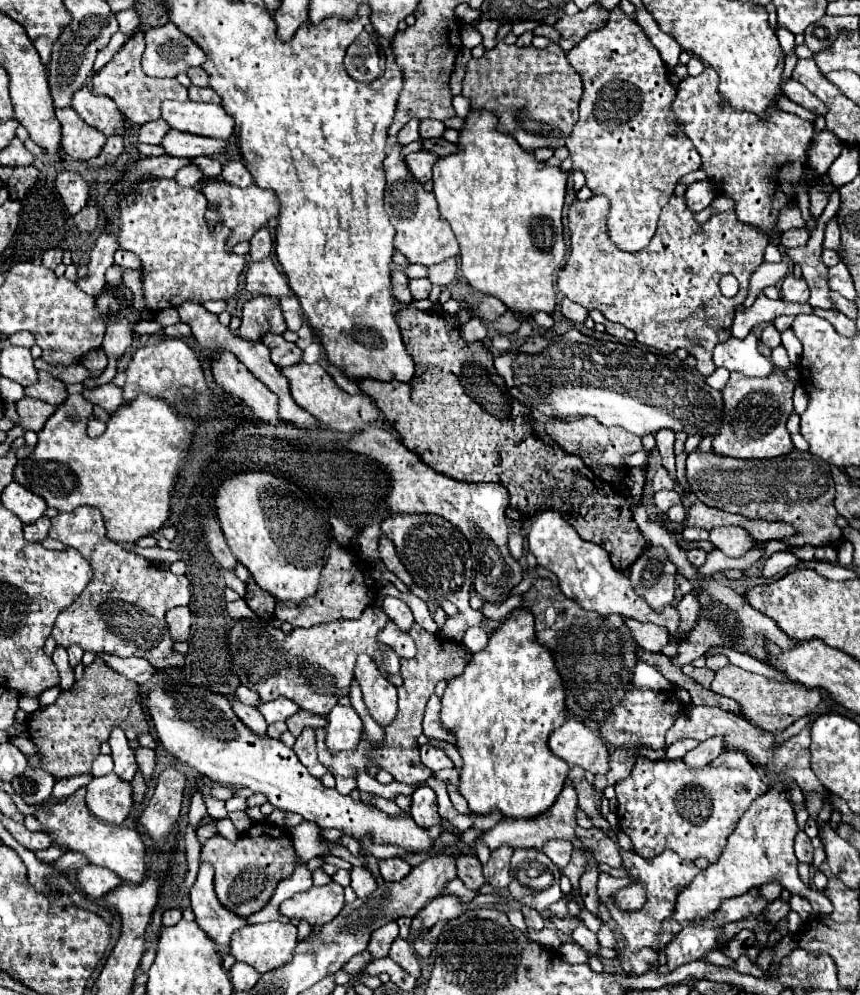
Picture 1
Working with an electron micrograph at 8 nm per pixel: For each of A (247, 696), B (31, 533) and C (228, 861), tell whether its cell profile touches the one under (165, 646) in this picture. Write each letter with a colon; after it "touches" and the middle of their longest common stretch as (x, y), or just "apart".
A: apart
B: touches (50, 527)
C: apart

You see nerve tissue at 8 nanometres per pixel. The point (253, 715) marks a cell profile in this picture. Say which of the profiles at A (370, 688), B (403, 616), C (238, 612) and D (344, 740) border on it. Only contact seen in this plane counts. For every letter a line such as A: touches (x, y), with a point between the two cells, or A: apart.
A: apart
B: apart
C: apart
D: apart

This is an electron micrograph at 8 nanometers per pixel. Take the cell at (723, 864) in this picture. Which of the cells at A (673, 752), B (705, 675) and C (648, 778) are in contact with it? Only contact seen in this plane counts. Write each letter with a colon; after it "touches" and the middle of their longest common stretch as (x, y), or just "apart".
A: apart
B: apart
C: touches (736, 824)

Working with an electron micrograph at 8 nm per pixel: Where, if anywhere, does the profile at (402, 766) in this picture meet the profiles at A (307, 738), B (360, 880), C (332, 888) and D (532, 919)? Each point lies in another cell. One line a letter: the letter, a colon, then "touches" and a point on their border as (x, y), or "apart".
A: touches (324, 765)
B: apart
C: apart
D: apart

